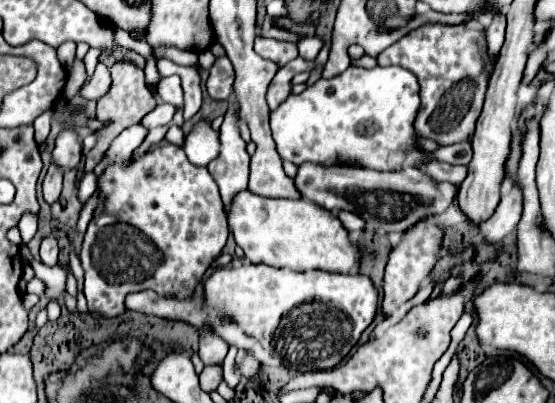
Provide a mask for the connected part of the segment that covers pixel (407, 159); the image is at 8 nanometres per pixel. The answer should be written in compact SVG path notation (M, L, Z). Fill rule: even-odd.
M348 66L342 74L326 80L320 78L312 86L308 86L302 94L290 94L286 102L282 102L270 114L272 138L276 142L276 150L282 160L302 164L302 162L342 162L342 164L358 164L370 170L396 172L416 168L422 174L428 174L436 182L460 184L466 178L466 166L452 166L446 162L438 162L430 158L430 152L418 148L418 138L414 128L414 120L420 108L418 82L410 70L400 66L374 66L360 68Z

